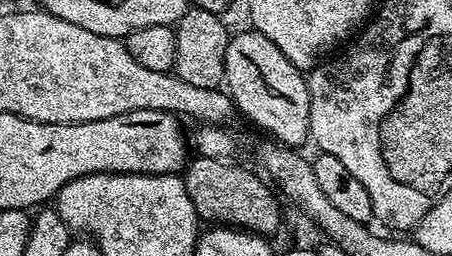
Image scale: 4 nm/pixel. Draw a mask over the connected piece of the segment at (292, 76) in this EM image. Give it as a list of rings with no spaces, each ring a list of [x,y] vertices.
[[[254,31],[239,33],[230,38],[225,51],[225,75],[223,76],[226,92],[230,93],[235,108],[243,113],[259,129],[268,133],[267,137],[274,139],[278,144],[288,147],[299,147],[304,140],[308,140],[311,128],[309,127],[309,87],[304,70],[298,69],[285,55],[281,55],[281,47],[265,35]]]

